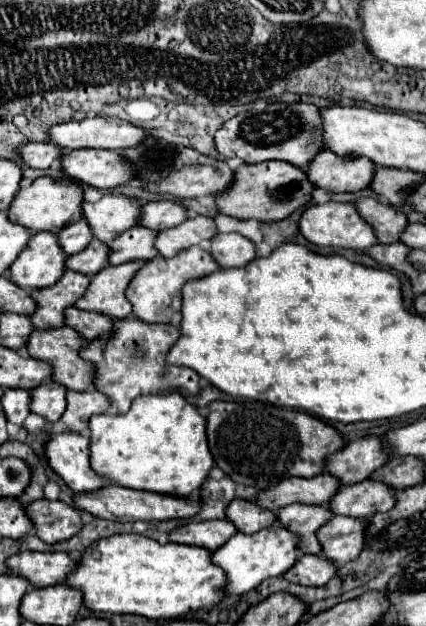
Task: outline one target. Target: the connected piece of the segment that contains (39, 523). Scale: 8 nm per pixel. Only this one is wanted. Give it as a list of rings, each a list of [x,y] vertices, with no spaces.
[[[37,499],[31,501],[25,509],[35,527],[35,535],[39,535],[39,539],[45,543],[65,541],[79,533],[79,509],[71,505]]]

